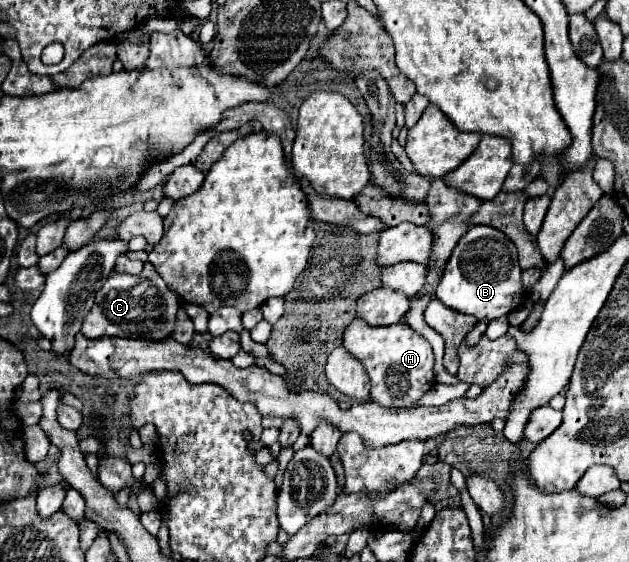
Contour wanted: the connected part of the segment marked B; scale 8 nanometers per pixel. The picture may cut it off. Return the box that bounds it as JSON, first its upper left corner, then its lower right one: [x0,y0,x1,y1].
[437,225,523,321]

